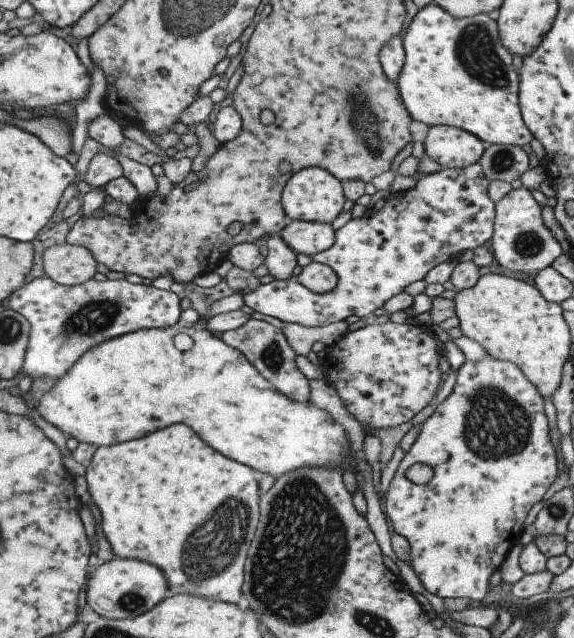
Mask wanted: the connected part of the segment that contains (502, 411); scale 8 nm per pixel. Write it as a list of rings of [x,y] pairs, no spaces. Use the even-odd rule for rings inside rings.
[[[486,356],[480,359],[480,361],[474,361],[474,363],[472,361],[465,361],[458,367],[455,375],[455,383],[452,391],[424,419],[424,422],[419,427],[417,437],[393,473],[393,477],[384,493],[383,512],[388,517],[390,525],[392,525],[392,531],[408,541],[408,548],[410,549],[408,551],[410,553],[410,559],[408,559],[409,566],[415,573],[418,581],[420,581],[422,587],[428,593],[442,598],[462,597],[462,599],[470,599],[470,602],[475,599],[483,601],[482,599],[484,599],[486,593],[489,593],[490,575],[499,569],[508,550],[520,539],[523,531],[522,523],[524,523],[530,507],[542,499],[542,495],[546,493],[546,490],[550,487],[552,481],[554,481],[557,473],[557,461],[553,447],[550,445],[550,437],[548,437],[546,415],[544,415],[544,411],[542,410],[544,400],[540,397],[540,393],[536,391],[536,387],[530,383],[529,379],[526,379],[522,375],[522,371],[514,363],[510,363],[510,361],[498,361],[498,359]],[[414,463],[424,463],[432,470],[432,477],[425,484],[416,485],[405,477],[404,473],[406,469],[410,465],[414,465]]]

